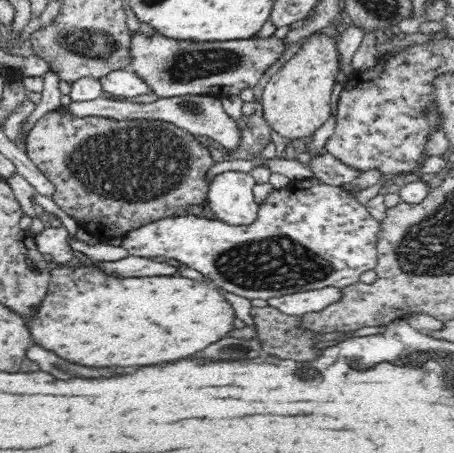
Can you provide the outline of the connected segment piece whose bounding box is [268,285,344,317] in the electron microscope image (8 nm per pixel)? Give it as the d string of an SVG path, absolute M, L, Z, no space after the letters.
M323 286L314 290L307 290L295 294L288 294L279 298L272 298L268 303L287 315L302 317L340 302L344 297L343 288Z

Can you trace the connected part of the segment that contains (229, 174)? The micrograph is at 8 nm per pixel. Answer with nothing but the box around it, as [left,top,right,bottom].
[206,170,259,225]

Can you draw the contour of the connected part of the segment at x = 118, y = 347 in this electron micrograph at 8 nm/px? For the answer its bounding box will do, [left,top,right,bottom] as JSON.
[27,266,236,366]

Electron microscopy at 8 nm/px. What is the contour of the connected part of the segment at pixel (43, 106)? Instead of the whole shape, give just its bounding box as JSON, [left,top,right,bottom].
[12,70,62,147]

